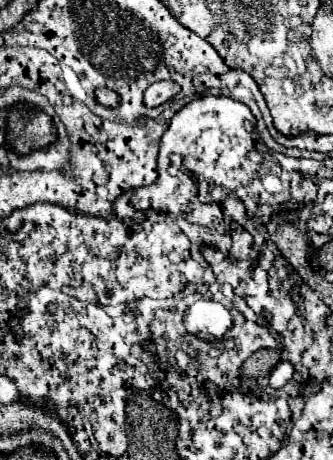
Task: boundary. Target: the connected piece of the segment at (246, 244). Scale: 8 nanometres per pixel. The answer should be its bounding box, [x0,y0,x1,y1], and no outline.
[230,225,258,260]

